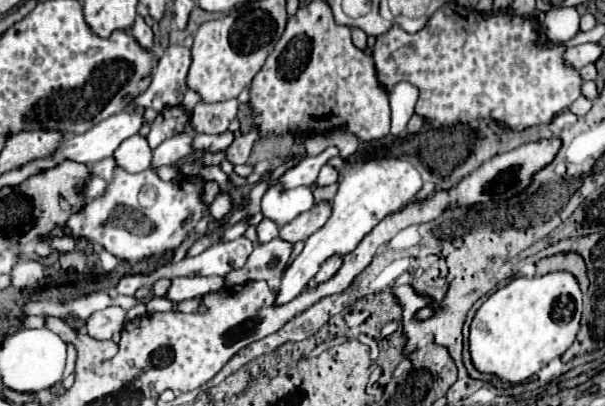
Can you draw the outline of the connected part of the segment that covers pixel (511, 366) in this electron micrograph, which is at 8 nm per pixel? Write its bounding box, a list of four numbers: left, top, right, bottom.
[469,272,583,384]

